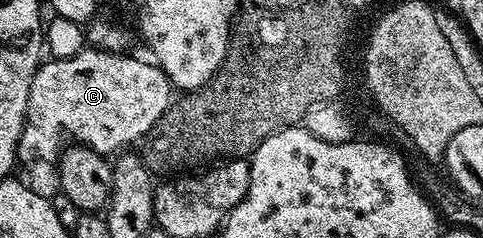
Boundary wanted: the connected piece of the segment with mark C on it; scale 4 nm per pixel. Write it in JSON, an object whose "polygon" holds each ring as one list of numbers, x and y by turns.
{"polygon":[[86,49,75,57,42,62,31,81,18,156,30,161,56,160,65,135,70,135,70,140,109,157,143,129,152,129,169,107,171,84,156,62,129,54]]}

